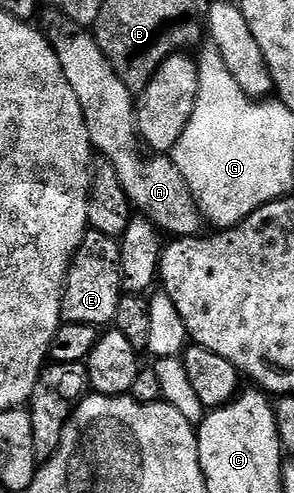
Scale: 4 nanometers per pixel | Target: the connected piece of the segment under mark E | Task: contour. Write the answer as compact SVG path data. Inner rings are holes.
M90 229L82 237L82 245L78 245L72 264L68 267L68 275L64 278L60 322L107 328L114 321L114 313L118 313L121 294L119 242L106 237L106 233Z

